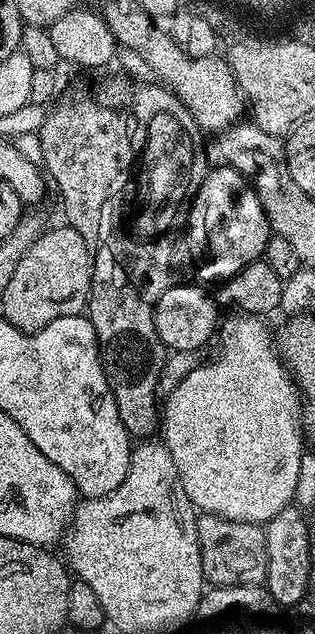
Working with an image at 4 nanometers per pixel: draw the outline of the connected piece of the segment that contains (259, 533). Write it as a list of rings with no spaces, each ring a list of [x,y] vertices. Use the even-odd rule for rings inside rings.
[[[200,512],[197,517],[197,539],[201,547],[203,576],[212,586],[257,585],[267,579],[265,529],[254,521],[234,521],[213,513]]]

